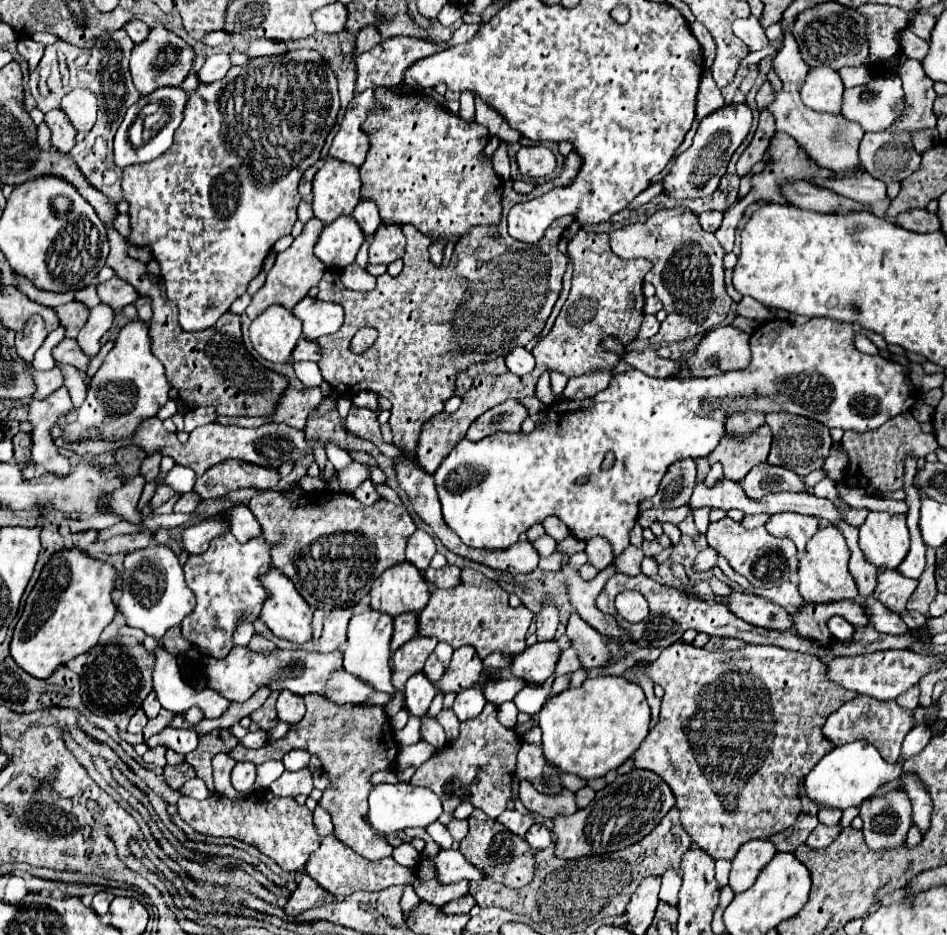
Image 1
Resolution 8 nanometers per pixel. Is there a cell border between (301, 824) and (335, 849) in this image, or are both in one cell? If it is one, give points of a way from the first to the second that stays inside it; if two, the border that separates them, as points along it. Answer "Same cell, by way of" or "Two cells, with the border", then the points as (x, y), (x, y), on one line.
Two cells, with the border (304, 871), (305, 864), (307, 863), (309, 856), (313, 852), (315, 852), (315, 850), (319, 849), (319, 846), (322, 842), (322, 837)

